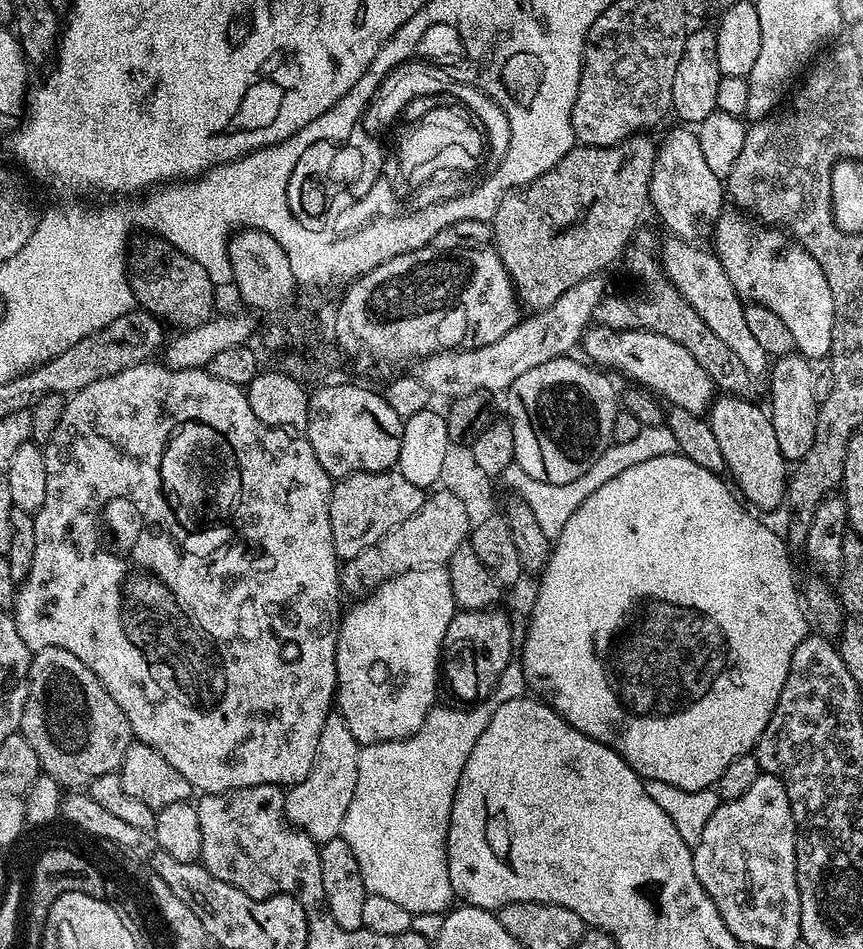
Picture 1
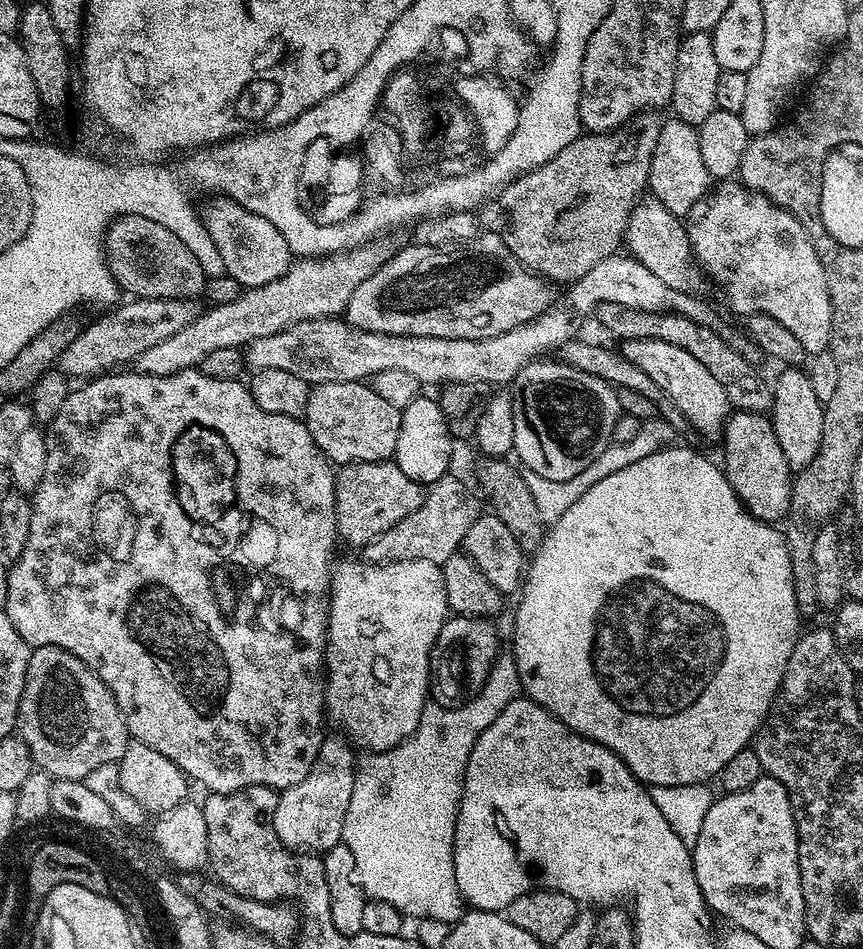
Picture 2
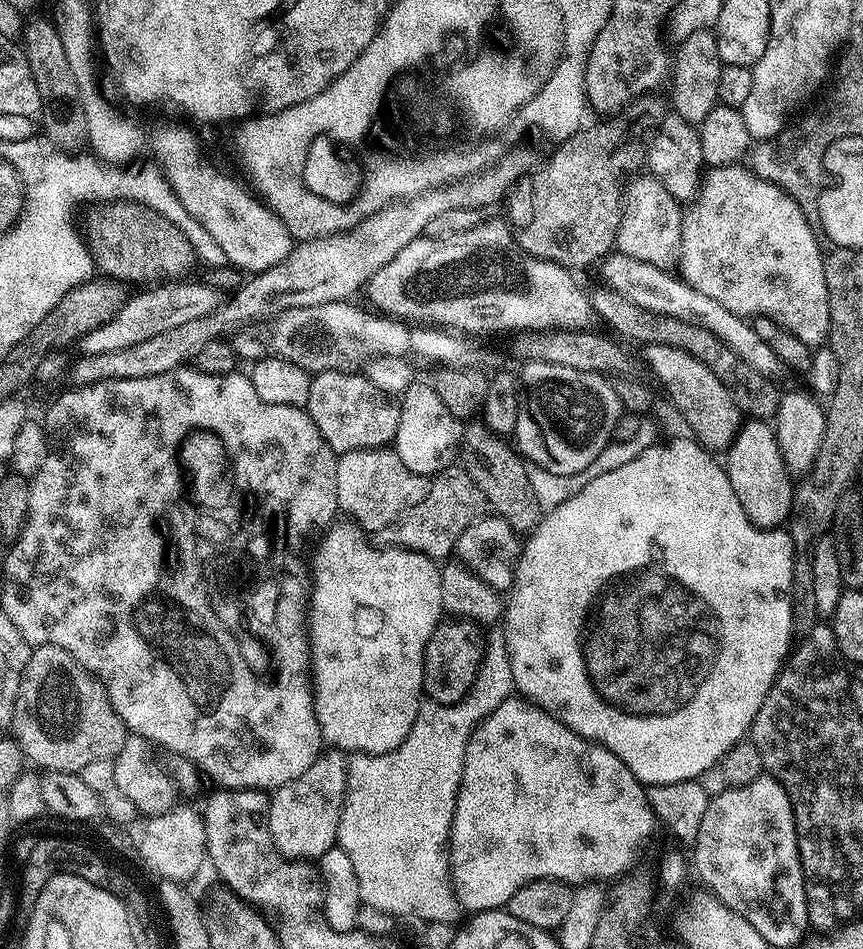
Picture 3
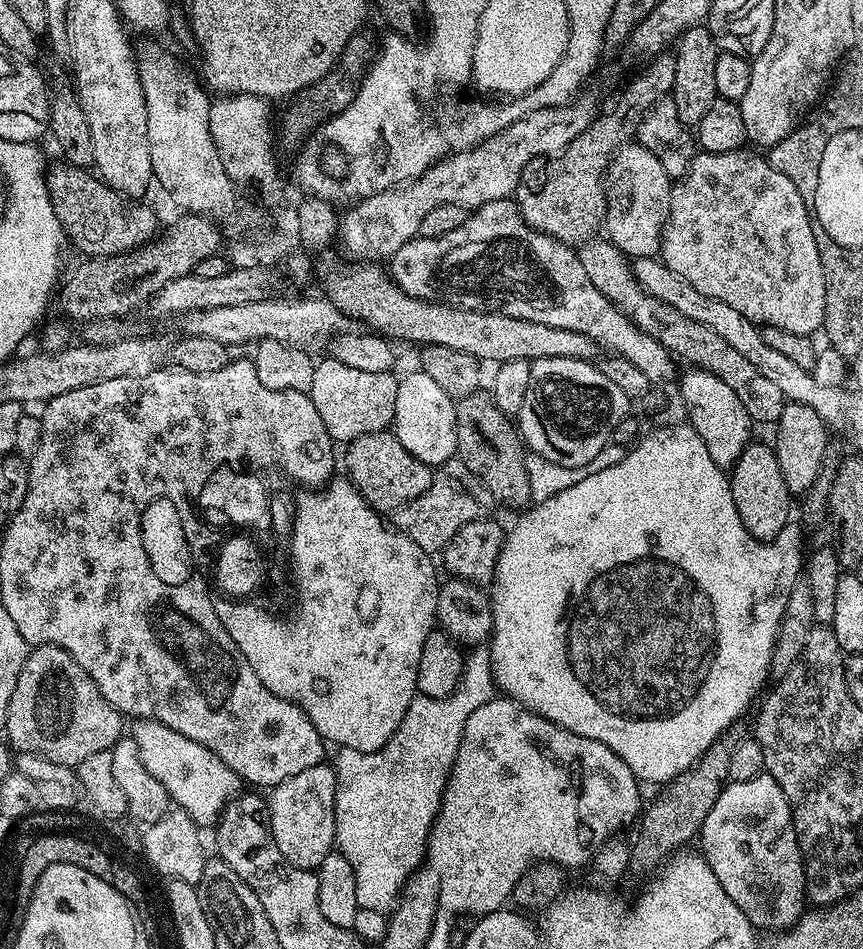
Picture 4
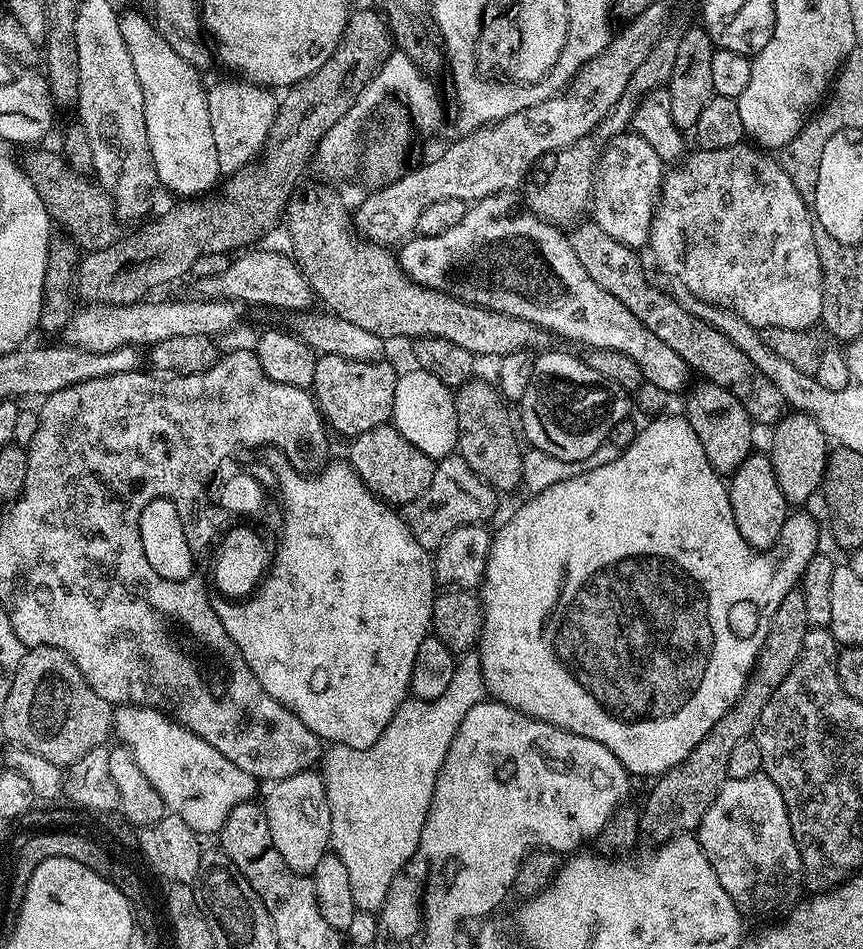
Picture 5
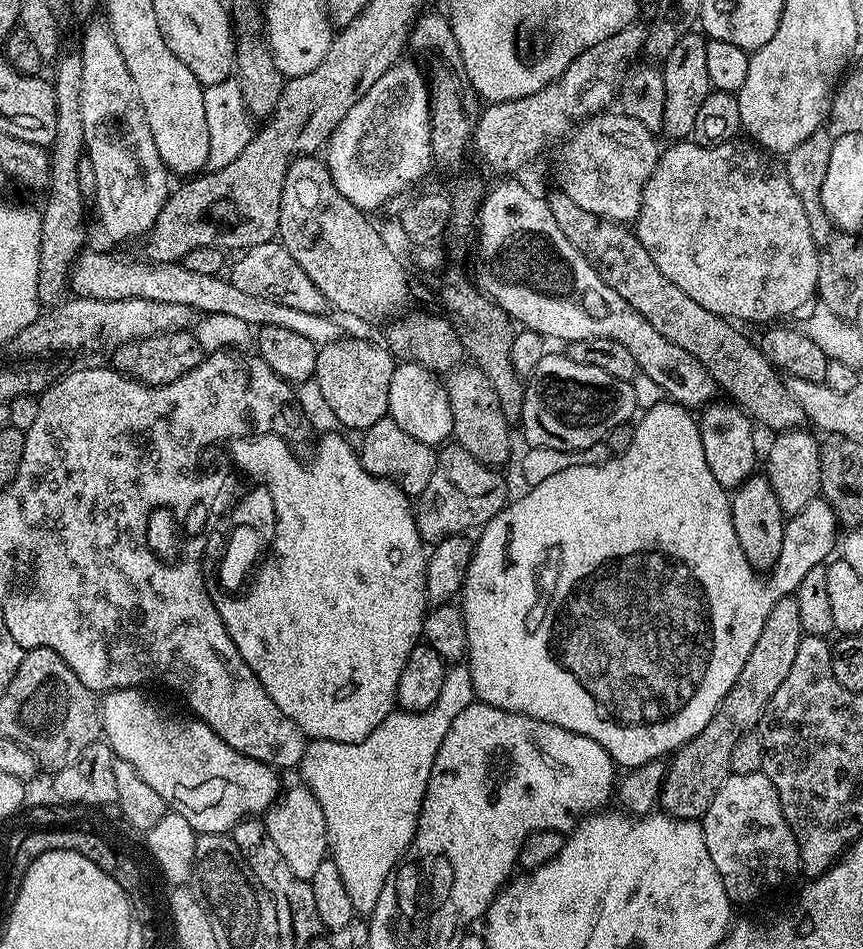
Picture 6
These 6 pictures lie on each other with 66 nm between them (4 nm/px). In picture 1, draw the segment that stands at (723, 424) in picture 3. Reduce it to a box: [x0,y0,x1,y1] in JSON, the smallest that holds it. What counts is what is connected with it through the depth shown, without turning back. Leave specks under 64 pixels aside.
[582,326,714,416]

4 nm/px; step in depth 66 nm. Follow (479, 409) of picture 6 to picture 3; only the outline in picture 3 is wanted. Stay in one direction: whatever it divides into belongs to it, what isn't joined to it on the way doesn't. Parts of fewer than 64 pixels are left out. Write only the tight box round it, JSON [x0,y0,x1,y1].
[462,422,542,534]

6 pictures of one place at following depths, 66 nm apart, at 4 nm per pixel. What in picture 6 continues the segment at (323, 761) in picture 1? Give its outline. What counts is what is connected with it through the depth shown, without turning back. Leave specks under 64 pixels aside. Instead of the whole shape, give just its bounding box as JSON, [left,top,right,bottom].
[262,786,329,881]

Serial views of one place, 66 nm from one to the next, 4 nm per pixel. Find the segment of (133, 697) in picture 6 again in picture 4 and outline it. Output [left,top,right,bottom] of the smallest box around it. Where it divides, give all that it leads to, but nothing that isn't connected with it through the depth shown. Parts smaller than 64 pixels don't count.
[130,720,242,826]

